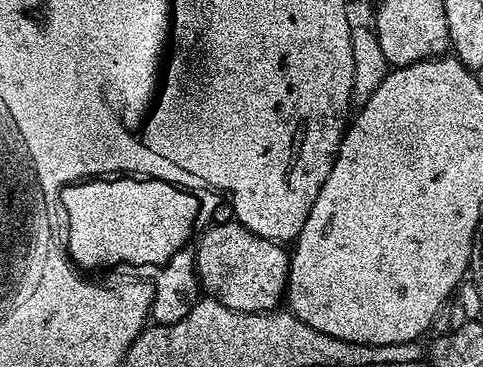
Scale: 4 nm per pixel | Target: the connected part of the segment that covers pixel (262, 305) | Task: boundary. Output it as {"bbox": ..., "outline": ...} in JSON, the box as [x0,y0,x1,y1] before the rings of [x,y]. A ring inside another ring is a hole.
{"bbox":[194,219,290,312],"outline":[[[227,219],[227,224],[214,222],[198,236],[198,246],[194,249],[194,267],[198,270],[198,283],[207,297],[214,297],[224,306],[240,312],[273,312],[283,303],[286,286],[290,283],[290,257],[281,243],[252,234],[237,220]]]}

